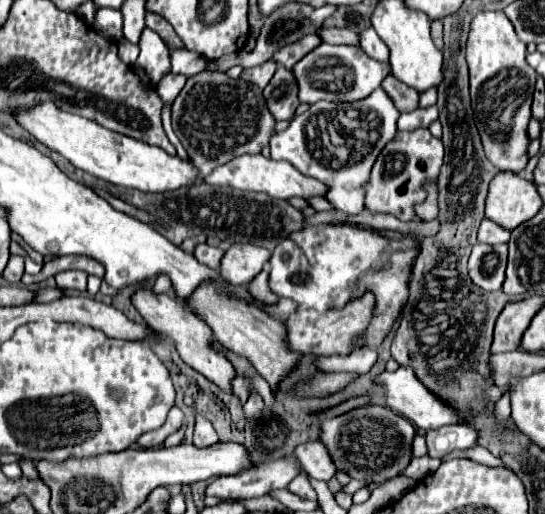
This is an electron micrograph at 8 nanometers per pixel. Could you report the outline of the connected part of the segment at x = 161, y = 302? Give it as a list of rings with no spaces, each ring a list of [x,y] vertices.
[[[138,286],[132,294],[132,304],[134,308],[140,312],[140,316],[146,320],[146,324],[162,334],[166,334],[174,344],[176,344],[176,350],[180,354],[180,358],[192,366],[196,372],[200,372],[202,376],[206,376],[210,382],[214,382],[216,386],[220,386],[222,390],[226,392],[232,392],[230,390],[230,380],[236,376],[236,370],[232,368],[232,364],[224,358],[224,354],[218,354],[210,348],[210,340],[214,338],[210,326],[204,324],[204,320],[200,320],[194,312],[186,310],[186,306],[182,306],[172,292],[168,294],[154,294],[152,288],[146,288],[146,286]]]

